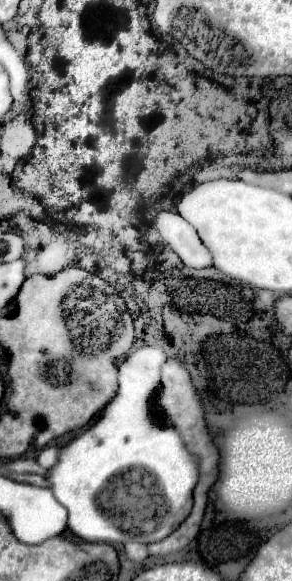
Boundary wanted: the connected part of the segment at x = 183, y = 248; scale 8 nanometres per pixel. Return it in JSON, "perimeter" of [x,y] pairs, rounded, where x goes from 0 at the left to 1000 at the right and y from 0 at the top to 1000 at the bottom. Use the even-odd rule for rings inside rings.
{"perimeter":[[[545,363],[524,387],[538,391],[558,415],[606,435],[606,442],[640,460],[695,463],[729,456],[729,442],[688,418],[675,398],[634,377],[620,377],[613,367]]]}

